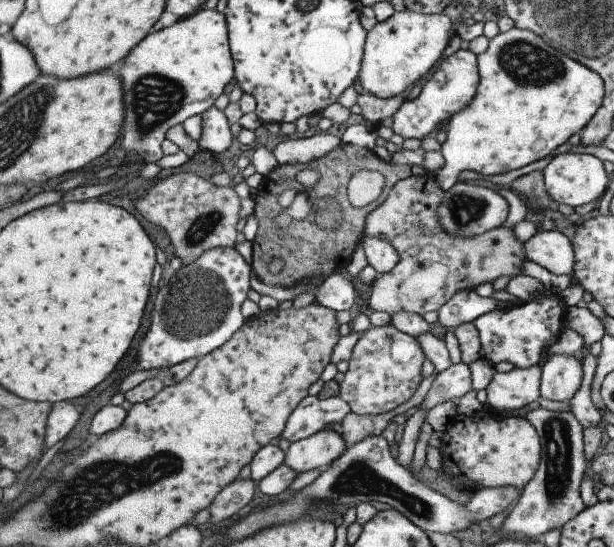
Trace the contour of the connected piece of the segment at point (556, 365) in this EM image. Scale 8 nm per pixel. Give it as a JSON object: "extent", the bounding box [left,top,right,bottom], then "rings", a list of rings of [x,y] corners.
{"extent":[539,355,581,401],"rings":[[[552,355],[539,371],[539,398],[542,400],[571,401],[581,385],[581,363],[574,355]]]}

